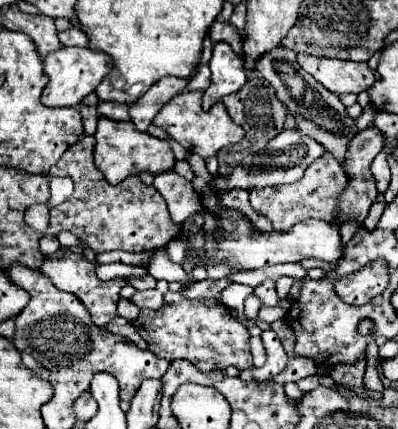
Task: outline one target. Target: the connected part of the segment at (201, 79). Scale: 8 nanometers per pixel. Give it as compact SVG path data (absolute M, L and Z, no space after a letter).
M202 64L198 68L196 76L192 76L192 80L186 84L184 92L188 92L188 90L202 90L204 92L208 84L210 84L210 70L208 70L208 64Z

